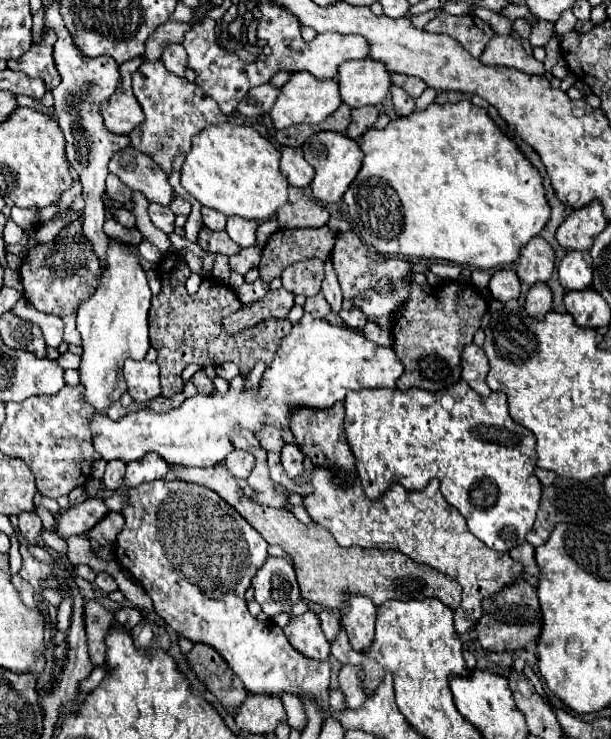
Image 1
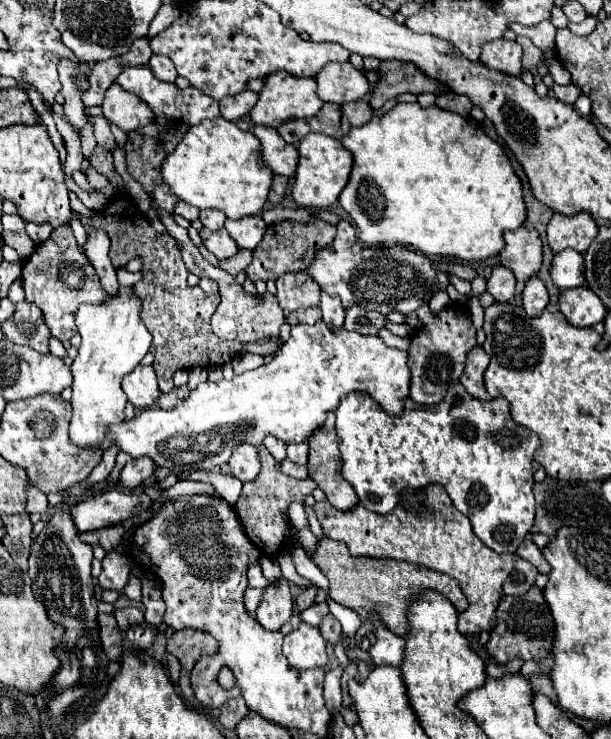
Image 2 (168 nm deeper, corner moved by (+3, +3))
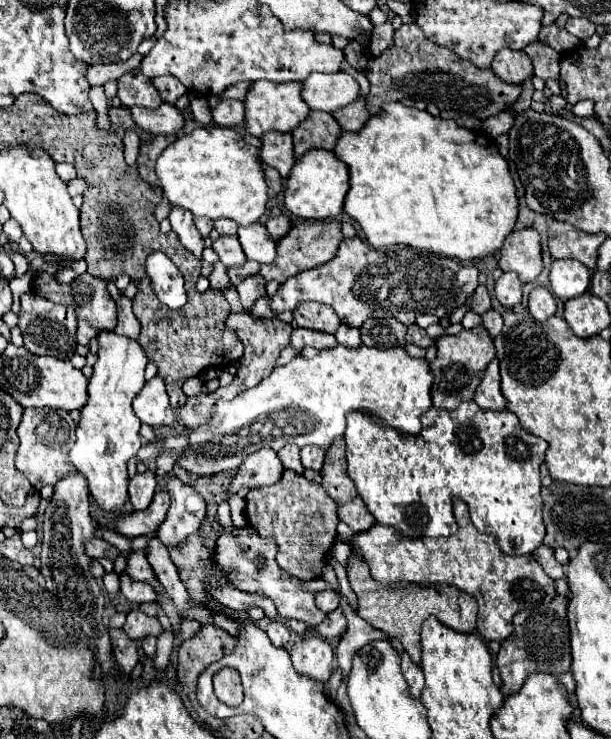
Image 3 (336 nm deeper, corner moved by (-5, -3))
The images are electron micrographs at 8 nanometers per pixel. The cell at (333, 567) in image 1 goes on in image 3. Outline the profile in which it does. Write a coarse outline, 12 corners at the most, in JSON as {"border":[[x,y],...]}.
{"border":[[352,555],[358,615],[396,637],[420,665],[420,627],[434,615],[476,629],[476,601],[452,585],[386,587]]}

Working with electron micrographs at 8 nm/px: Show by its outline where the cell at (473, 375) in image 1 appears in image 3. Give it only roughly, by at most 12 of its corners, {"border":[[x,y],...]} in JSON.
{"border":[[496,359],[488,365],[474,401],[480,409],[504,411]]}

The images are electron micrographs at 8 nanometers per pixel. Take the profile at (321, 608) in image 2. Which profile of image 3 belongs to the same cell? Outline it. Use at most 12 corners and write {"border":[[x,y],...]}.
{"border":[[218,525],[216,565],[280,619],[324,621],[314,593],[276,563],[256,527]]}

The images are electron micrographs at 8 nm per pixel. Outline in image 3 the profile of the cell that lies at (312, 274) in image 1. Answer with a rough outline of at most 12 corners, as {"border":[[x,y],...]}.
{"border":[[320,303],[294,311],[298,327],[332,335],[338,315]]}

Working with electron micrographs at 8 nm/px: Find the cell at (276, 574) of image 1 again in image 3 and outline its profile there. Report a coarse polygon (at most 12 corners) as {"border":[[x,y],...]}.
{"border":[[280,619],[270,621],[266,633],[274,647],[286,647],[290,629]]}

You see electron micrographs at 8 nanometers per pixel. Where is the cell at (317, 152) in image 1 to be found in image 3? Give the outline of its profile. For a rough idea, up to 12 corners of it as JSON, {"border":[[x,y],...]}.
{"border":[[308,151],[286,179],[284,205],[302,219],[342,213],[348,167]]}

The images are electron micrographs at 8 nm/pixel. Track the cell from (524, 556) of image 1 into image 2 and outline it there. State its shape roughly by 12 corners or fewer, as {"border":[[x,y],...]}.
{"border":[[530,535],[516,551],[530,561],[540,573],[548,573],[550,565],[542,551],[532,543]]}

